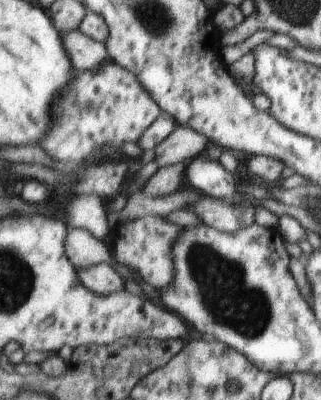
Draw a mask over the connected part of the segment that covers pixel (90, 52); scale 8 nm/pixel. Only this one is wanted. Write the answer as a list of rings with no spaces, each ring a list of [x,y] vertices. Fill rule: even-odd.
[[[78,29],[60,32],[63,46],[66,48],[74,68],[82,71],[96,71],[107,60],[109,55],[104,43],[94,41]]]

